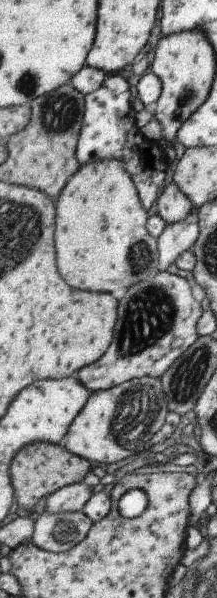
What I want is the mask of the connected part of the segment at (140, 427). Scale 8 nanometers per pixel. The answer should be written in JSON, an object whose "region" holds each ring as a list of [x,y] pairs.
{"region":[[[133,378],[106,390],[89,392],[87,401],[73,418],[58,444],[69,453],[93,461],[95,465],[121,461],[145,450],[147,441],[163,425],[167,411],[160,378]]]}

